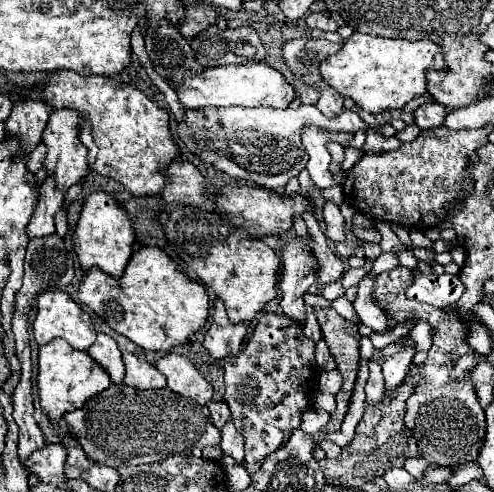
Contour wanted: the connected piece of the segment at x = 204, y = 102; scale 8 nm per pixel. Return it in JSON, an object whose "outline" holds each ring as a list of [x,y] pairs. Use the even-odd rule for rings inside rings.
{"outline":[[[245,64],[245,66],[217,66],[209,68],[203,74],[193,74],[185,78],[183,86],[169,82],[185,108],[229,108],[229,106],[273,106],[273,108],[289,108],[297,98],[293,86],[285,80],[281,72],[271,68],[269,64]]]}

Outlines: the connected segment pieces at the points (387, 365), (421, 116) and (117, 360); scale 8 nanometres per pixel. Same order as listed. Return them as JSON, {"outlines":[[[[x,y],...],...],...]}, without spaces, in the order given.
{"outlines":[[[[409,346],[405,350],[401,350],[399,354],[387,358],[381,368],[383,368],[383,376],[385,376],[385,390],[393,392],[397,386],[403,384],[403,380],[407,378],[407,372],[411,370],[411,358],[413,358],[415,350]]],[[[425,102],[415,110],[415,124],[421,130],[431,130],[443,124],[447,116],[447,108],[441,106],[439,102]]],[[[97,334],[95,344],[87,352],[89,352],[89,356],[93,360],[97,360],[107,370],[107,374],[113,380],[113,384],[121,384],[123,382],[125,364],[123,364],[123,358],[121,358],[121,350],[119,350],[117,342],[111,336]]]]}

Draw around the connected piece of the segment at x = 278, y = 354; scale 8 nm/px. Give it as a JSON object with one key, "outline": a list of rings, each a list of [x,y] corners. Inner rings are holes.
{"outline":[[[263,312],[243,352],[225,360],[225,402],[235,428],[245,436],[249,474],[257,472],[263,458],[275,452],[301,426],[303,414],[313,402],[311,386],[317,375],[315,342],[305,336],[297,320],[283,316],[283,312]]]}

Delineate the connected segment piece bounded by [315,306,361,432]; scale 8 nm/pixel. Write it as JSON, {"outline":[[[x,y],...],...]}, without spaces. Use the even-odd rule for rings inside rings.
{"outline":[[[331,306],[329,308],[319,308],[315,312],[317,322],[321,326],[323,338],[329,344],[329,350],[337,362],[337,370],[343,376],[343,386],[337,394],[337,410],[331,414],[329,424],[323,428],[323,432],[337,432],[341,430],[341,422],[345,418],[347,406],[349,406],[349,398],[355,386],[355,378],[357,378],[357,364],[359,364],[359,326],[351,320],[345,320],[343,316],[339,316]]]}

